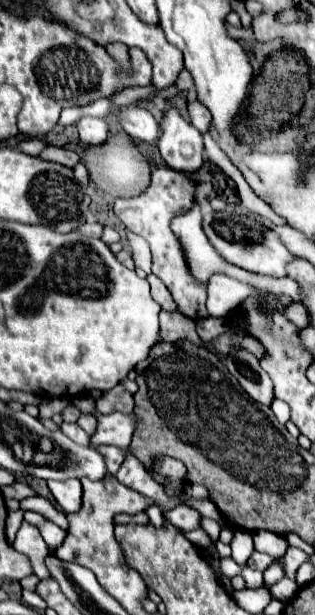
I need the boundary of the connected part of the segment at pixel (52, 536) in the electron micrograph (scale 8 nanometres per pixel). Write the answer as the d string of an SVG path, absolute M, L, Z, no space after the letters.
M24 511L24 519L40 527L40 533L42 533L42 537L44 537L46 545L48 545L48 547L52 547L52 549L56 549L56 547L64 541L64 537L66 537L66 531L64 531L64 529L60 529L60 527L58 527L58 525L54 525L52 521L44 519L40 513Z

